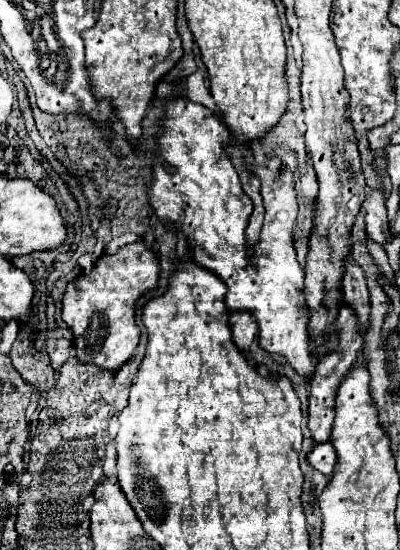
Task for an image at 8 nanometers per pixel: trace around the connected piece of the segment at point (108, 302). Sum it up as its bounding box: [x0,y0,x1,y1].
[62,243,160,371]

